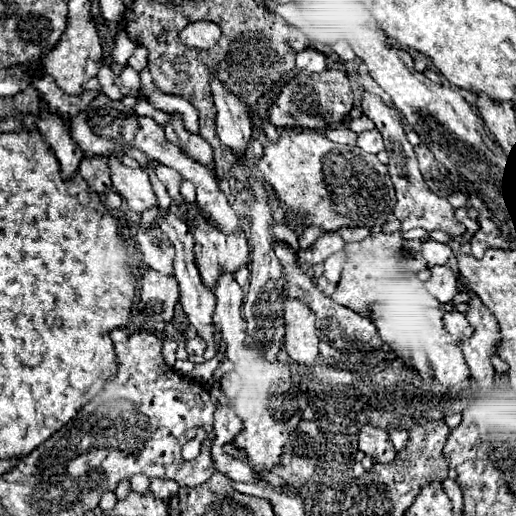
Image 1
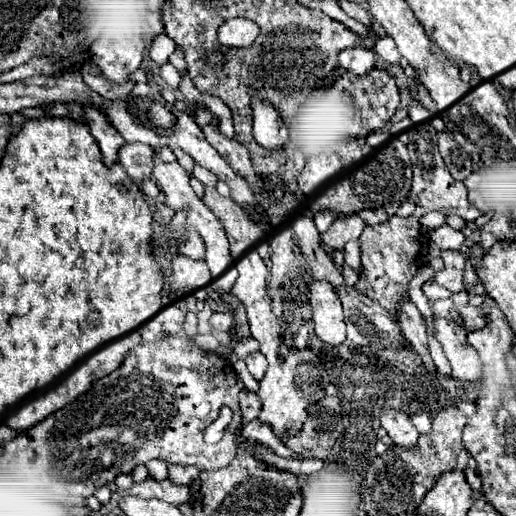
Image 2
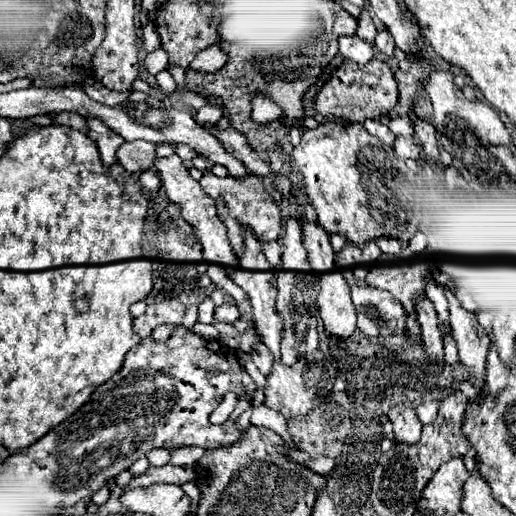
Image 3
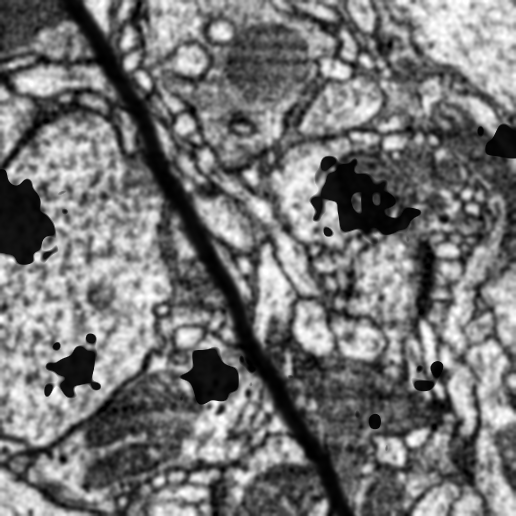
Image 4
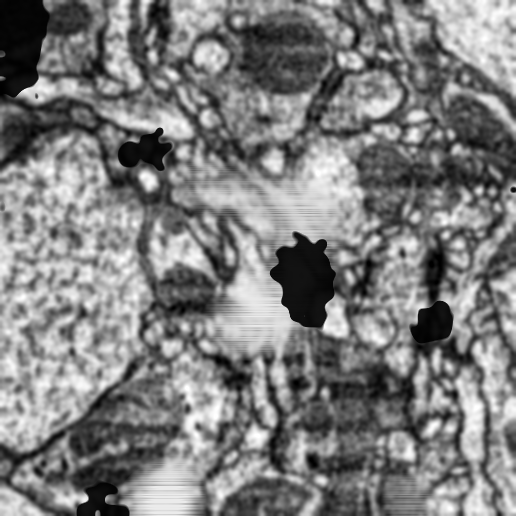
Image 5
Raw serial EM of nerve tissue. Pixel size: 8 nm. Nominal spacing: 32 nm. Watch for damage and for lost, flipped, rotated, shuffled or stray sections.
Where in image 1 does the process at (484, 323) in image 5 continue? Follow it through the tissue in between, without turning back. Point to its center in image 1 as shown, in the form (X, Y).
(456, 323)

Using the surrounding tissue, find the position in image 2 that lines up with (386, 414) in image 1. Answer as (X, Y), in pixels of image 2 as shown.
(407, 398)

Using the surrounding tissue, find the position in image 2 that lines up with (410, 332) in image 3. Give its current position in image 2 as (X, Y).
(400, 347)

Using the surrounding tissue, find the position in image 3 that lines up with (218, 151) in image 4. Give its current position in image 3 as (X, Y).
(244, 136)

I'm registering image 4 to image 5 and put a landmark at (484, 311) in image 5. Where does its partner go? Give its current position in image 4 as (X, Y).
(481, 319)

